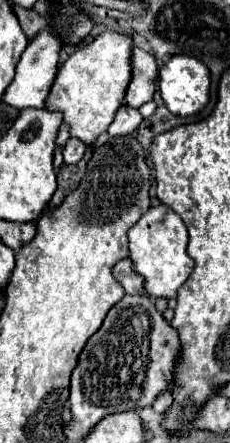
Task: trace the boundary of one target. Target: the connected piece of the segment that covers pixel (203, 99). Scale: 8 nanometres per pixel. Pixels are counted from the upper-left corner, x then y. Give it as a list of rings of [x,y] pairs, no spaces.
[[[173,56],[159,70],[159,90],[169,112],[177,116],[199,114],[209,104],[211,74],[197,58]]]

